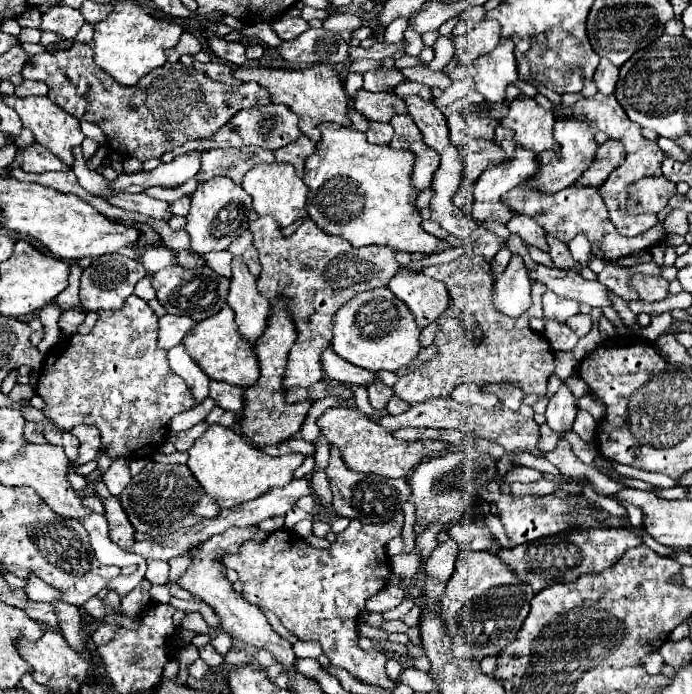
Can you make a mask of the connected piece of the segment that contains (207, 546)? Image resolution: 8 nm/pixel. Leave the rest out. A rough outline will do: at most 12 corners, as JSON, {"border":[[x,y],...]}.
{"border":[[258,526],[230,528],[198,548],[180,586],[216,610],[232,636],[276,654],[284,670],[292,644],[258,606],[232,590],[218,564]]}

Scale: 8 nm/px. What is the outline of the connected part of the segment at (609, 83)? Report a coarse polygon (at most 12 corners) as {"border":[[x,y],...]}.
{"border":[[602,58],[594,72],[598,92],[612,94],[618,68]]}

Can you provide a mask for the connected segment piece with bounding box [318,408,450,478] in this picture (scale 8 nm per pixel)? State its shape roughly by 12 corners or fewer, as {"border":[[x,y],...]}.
{"border":[[330,408],[320,432],[346,466],[404,478],[450,450],[442,440],[398,440],[358,408]]}

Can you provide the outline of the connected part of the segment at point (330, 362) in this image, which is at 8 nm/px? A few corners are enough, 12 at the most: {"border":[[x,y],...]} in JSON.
{"border":[[332,348],[322,354],[326,378],[368,388],[378,372],[346,362]]}

